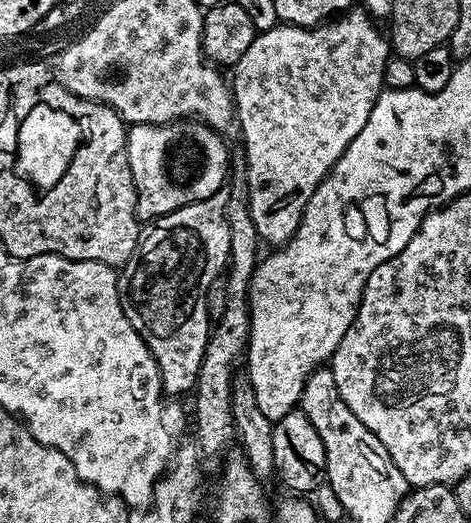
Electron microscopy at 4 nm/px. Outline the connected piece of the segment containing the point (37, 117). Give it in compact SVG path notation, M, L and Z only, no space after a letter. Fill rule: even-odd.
M37 104L30 111L21 115L18 123L18 148L16 151L16 169L23 179L26 178L39 191L45 192L53 188L68 172L68 164L72 164L72 156L78 151L84 137L83 127L66 110L54 104Z

